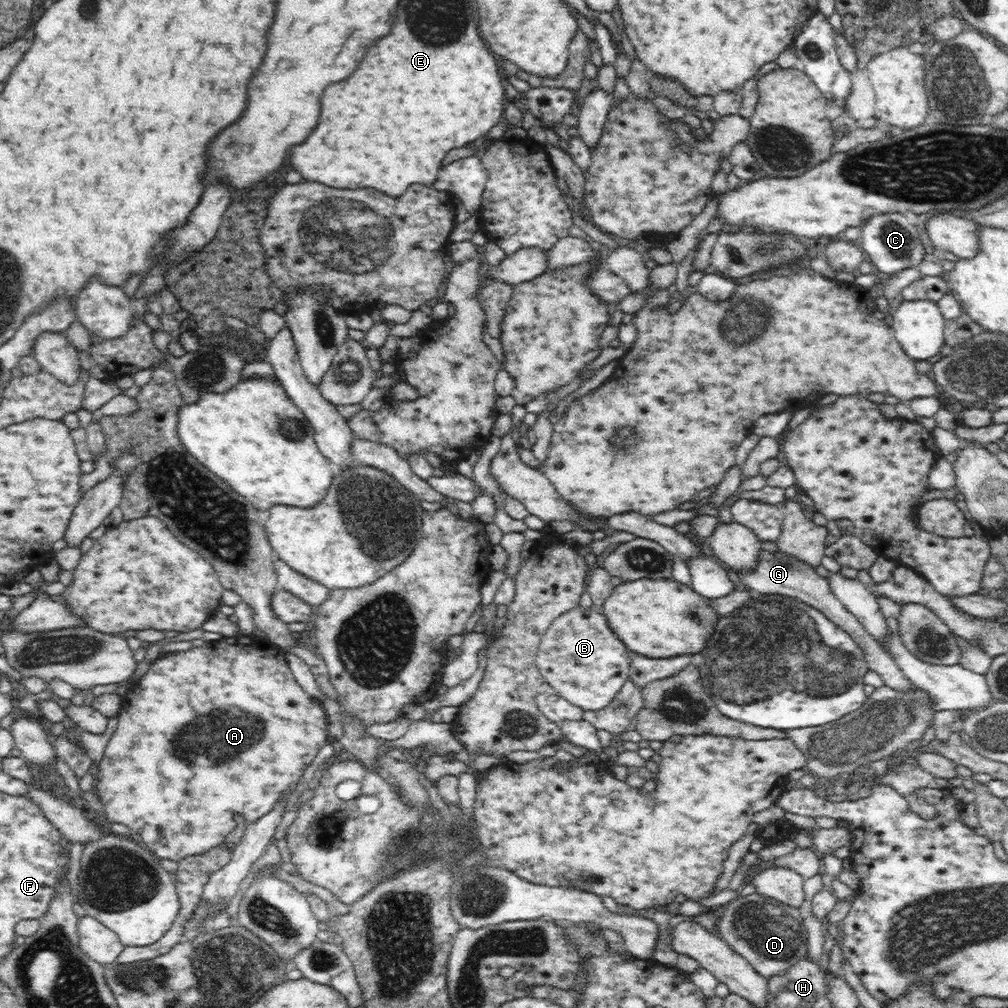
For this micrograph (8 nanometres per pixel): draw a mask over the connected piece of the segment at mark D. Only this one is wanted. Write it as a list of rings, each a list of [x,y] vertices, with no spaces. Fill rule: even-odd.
[[[756,892],[738,896],[718,910],[716,933],[765,979],[784,974],[807,956],[807,932],[800,909]]]

